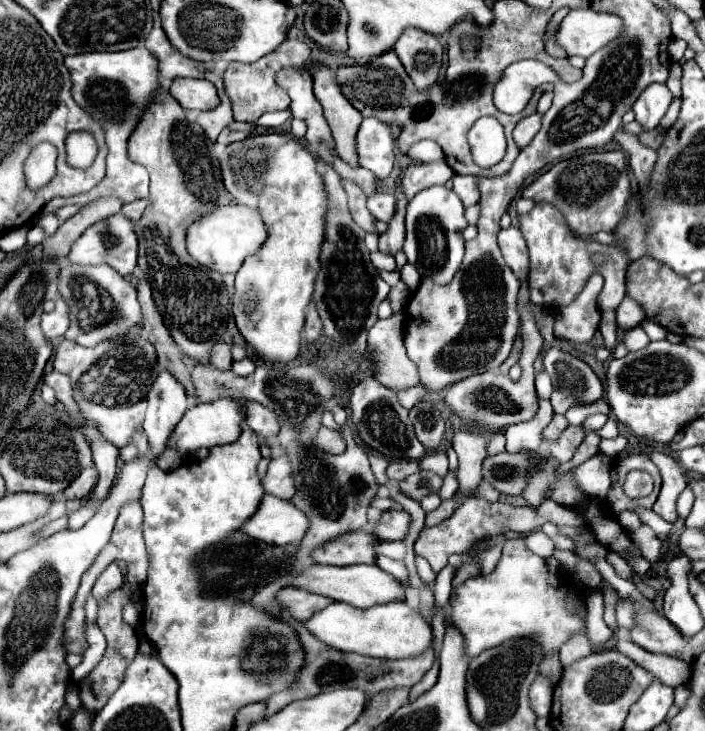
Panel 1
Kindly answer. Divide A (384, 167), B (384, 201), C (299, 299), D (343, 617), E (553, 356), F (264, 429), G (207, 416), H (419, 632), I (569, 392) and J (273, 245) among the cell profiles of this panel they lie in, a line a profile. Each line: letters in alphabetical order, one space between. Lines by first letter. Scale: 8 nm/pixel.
A
B
C J
D H
E I
F
G

